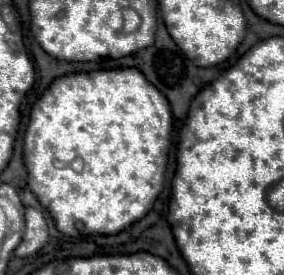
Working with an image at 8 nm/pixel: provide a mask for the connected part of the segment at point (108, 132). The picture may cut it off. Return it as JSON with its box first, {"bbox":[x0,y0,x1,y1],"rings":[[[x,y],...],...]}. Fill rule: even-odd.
{"bbox":[24,67,172,237],"rings":[[[124,67],[124,69],[100,69],[100,71],[90,71],[90,73],[70,73],[70,75],[62,75],[58,79],[52,81],[50,89],[36,101],[36,105],[30,111],[30,123],[24,135],[24,165],[28,169],[28,187],[32,189],[32,193],[38,197],[38,201],[42,203],[44,209],[48,209],[48,213],[52,215],[52,219],[56,221],[56,227],[60,233],[76,237],[76,235],[114,235],[124,231],[128,225],[132,225],[134,221],[142,219],[150,209],[152,203],[156,201],[156,197],[162,191],[164,185],[164,175],[168,163],[168,147],[170,147],[170,131],[172,131],[172,113],[170,113],[170,105],[166,101],[166,97],[146,81],[146,77],[134,69],[134,67]],[[76,159],[82,159],[82,171],[76,173],[72,169],[72,163]]]}

